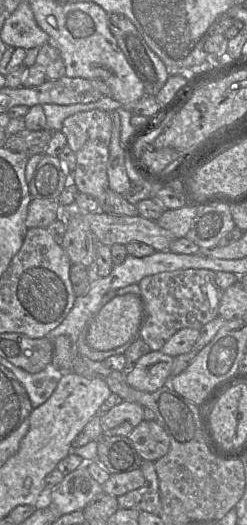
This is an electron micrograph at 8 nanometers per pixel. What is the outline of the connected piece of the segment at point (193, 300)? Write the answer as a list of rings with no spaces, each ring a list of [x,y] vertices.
[[[183,269],[155,274],[140,281],[144,305],[140,335],[151,351],[161,351],[165,343],[179,330],[200,330],[218,316],[223,290],[215,281],[215,273],[209,269]]]

